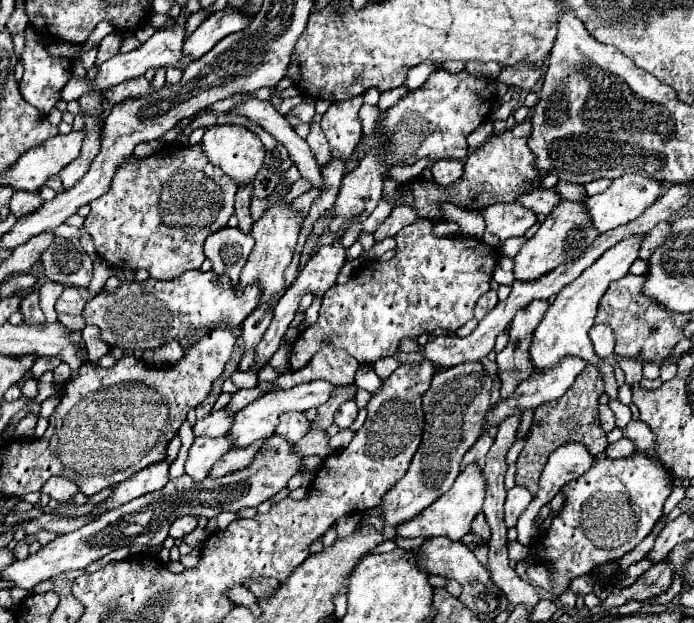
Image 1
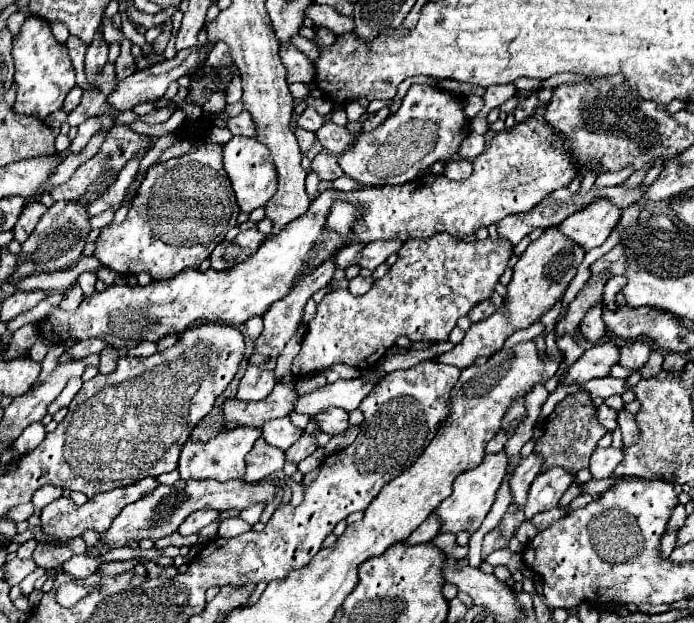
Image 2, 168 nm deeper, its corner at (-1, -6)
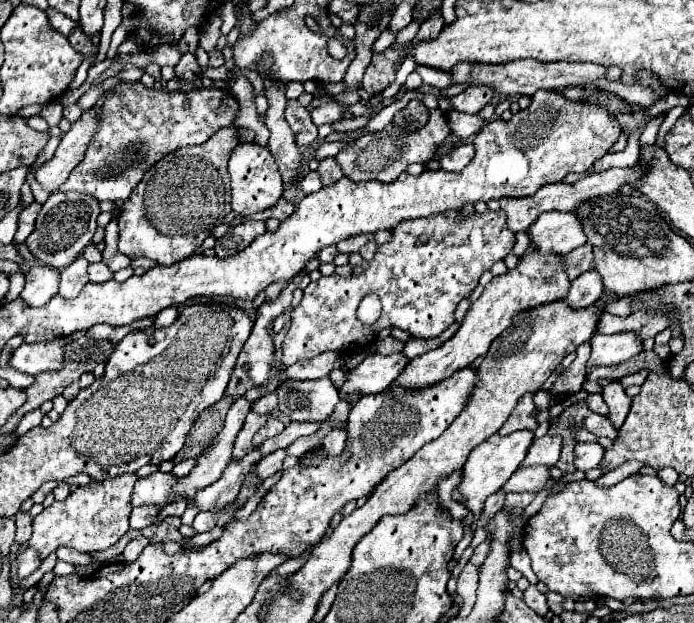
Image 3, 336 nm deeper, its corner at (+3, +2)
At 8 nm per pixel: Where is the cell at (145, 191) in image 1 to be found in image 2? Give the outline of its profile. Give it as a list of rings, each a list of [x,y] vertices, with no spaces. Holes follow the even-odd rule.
[[[206,143],[198,151],[152,165],[126,219],[120,225],[102,227],[92,255],[120,275],[148,273],[154,281],[172,279],[184,269],[198,269],[236,225],[240,213],[230,179],[222,169],[220,149],[218,143]]]

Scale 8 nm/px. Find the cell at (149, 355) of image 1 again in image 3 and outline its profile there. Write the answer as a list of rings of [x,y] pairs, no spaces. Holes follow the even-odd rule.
[[[166,307],[164,311],[160,311],[156,315],[156,321],[154,321],[154,327],[166,327],[166,325],[172,325],[178,317],[178,307]]]

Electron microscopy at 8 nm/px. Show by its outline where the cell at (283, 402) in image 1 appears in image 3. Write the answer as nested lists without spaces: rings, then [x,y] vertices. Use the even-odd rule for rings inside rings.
[[[402,351],[392,355],[374,353],[366,357],[356,369],[350,371],[344,387],[340,389],[340,399],[354,403],[358,401],[358,393],[360,395],[382,393],[406,369],[408,363],[410,361]]]

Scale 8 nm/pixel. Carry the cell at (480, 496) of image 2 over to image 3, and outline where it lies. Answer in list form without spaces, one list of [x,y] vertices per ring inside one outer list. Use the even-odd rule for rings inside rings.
[[[522,429],[522,431],[514,431],[510,435],[492,435],[490,439],[486,439],[482,445],[478,445],[466,465],[464,465],[464,475],[462,475],[462,483],[458,487],[458,491],[466,497],[466,507],[478,517],[482,507],[484,507],[484,499],[492,493],[496,493],[510,477],[512,473],[520,467],[522,459],[526,457],[528,453],[528,447],[534,439],[534,431],[528,431],[528,429]]]

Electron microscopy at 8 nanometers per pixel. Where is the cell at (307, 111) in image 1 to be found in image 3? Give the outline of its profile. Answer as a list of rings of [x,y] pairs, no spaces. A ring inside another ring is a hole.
[[[328,103],[328,105],[320,105],[316,109],[310,111],[312,115],[312,121],[316,125],[324,125],[324,123],[336,123],[342,119],[342,113],[344,113],[344,107],[338,105],[338,103]]]

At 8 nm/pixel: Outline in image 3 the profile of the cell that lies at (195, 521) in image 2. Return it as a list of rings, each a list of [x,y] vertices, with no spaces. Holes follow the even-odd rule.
[[[252,449],[252,451],[250,451],[248,455],[244,455],[242,459],[232,459],[230,465],[224,469],[222,477],[220,477],[214,485],[202,489],[202,491],[192,499],[192,503],[196,503],[196,505],[200,507],[200,511],[210,511],[214,505],[226,505],[226,503],[230,503],[232,499],[238,497],[240,487],[242,487],[246,475],[250,473],[250,469],[252,469],[260,459],[262,459],[262,453],[260,453],[260,451],[256,453],[256,449]]]

